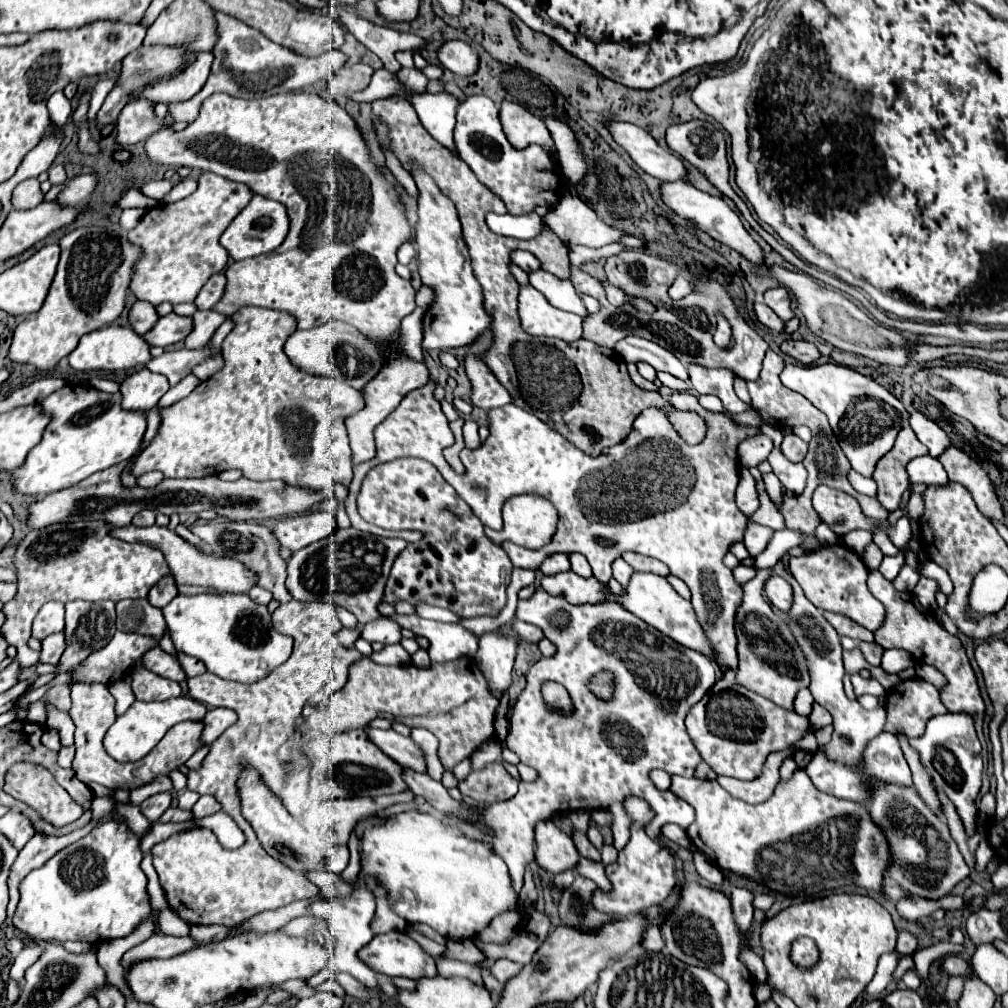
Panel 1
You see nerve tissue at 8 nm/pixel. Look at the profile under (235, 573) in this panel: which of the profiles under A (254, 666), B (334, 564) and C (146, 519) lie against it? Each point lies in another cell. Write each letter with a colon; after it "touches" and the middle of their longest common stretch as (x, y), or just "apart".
A: touches (232, 592)
B: apart
C: touches (142, 526)

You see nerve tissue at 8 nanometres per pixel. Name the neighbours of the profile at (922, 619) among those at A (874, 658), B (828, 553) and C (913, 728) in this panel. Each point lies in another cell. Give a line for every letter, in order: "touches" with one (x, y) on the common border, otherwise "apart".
A: touches (880, 644)
B: touches (877, 600)
C: touches (943, 702)

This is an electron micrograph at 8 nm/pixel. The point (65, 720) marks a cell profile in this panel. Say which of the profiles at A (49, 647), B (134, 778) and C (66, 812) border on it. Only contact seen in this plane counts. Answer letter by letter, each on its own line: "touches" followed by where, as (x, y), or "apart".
A: apart
B: touches (73, 724)
C: apart

